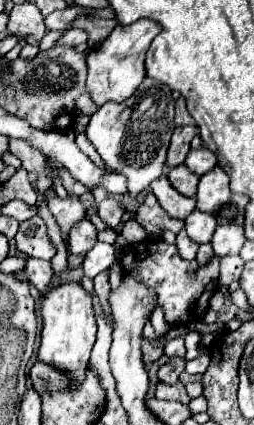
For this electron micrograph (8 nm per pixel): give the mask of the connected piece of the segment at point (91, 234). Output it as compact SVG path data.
M89 218L81 220L69 232L69 248L73 254L87 254L97 244L97 228Z

